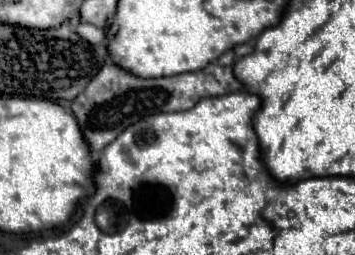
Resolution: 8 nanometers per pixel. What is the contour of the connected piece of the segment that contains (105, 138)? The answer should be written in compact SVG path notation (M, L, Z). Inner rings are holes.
M109 63L103 65L103 69L89 81L87 89L71 101L71 113L79 123L89 151L97 153L105 145L109 145L123 129L127 129L127 125L139 121L139 117L147 117L149 113L173 113L191 109L191 105L195 105L203 97L221 97L223 93L235 93L241 89L243 85L235 79L233 69L221 67L217 63L209 63L201 71L159 79L141 79L127 69Z

